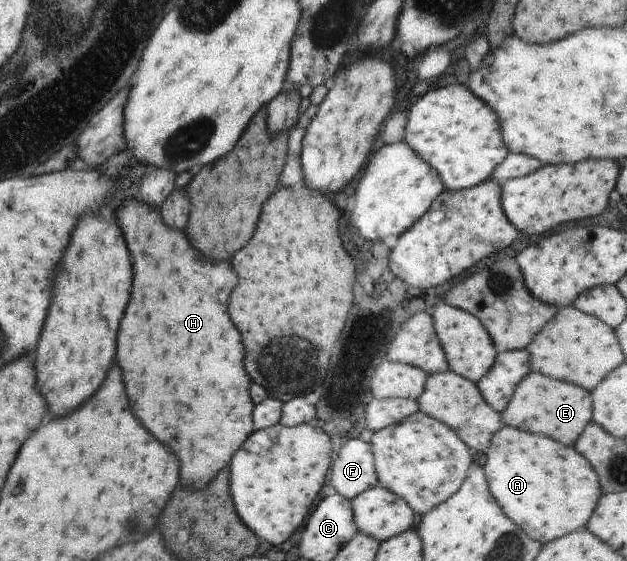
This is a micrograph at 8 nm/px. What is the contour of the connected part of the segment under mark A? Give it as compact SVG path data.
M505 425L494 434L485 455L486 464L482 468L486 474L490 493L502 511L532 541L545 544L587 527L588 520L592 517L602 493L594 468L585 457L582 457L581 453L574 449L574 446L562 445L559 441L554 441L549 437L520 431L515 427Z

